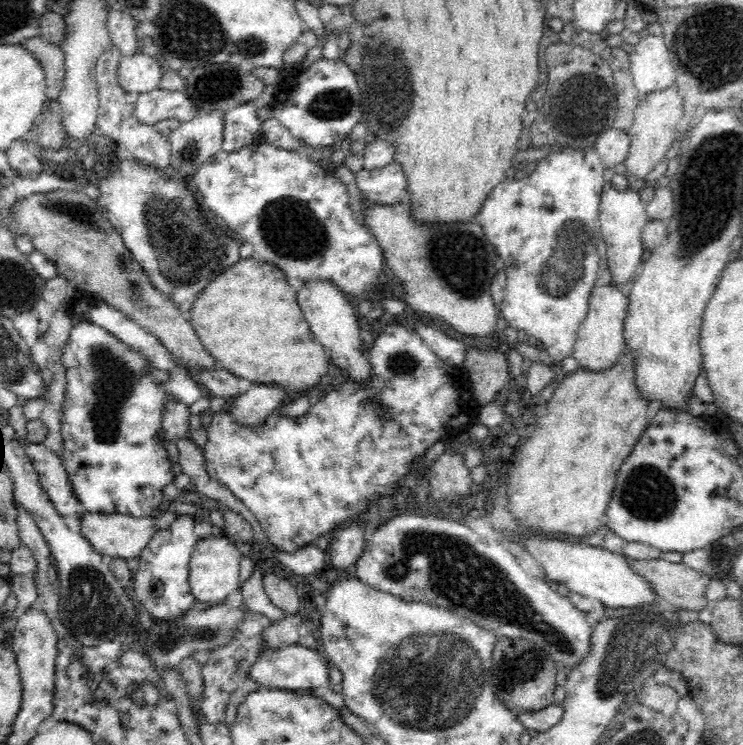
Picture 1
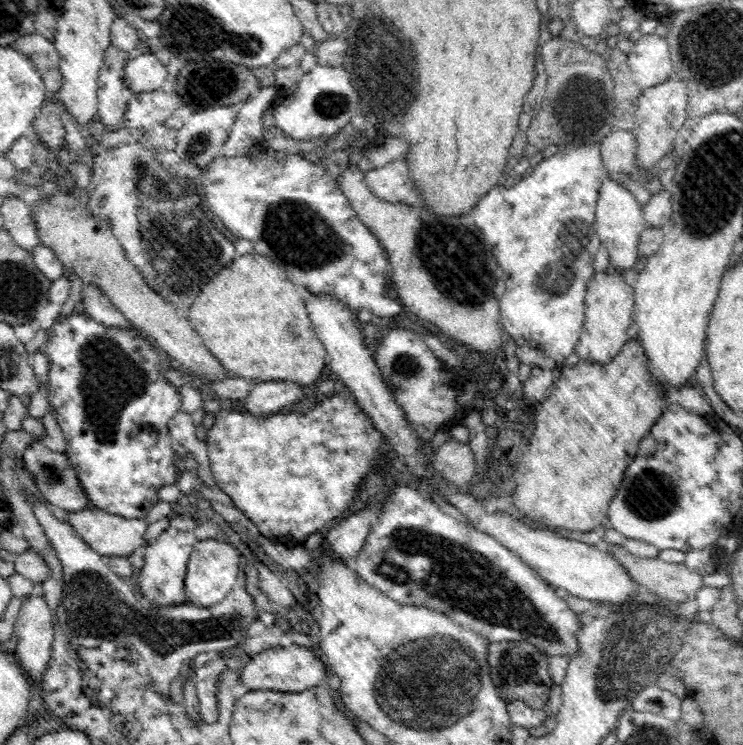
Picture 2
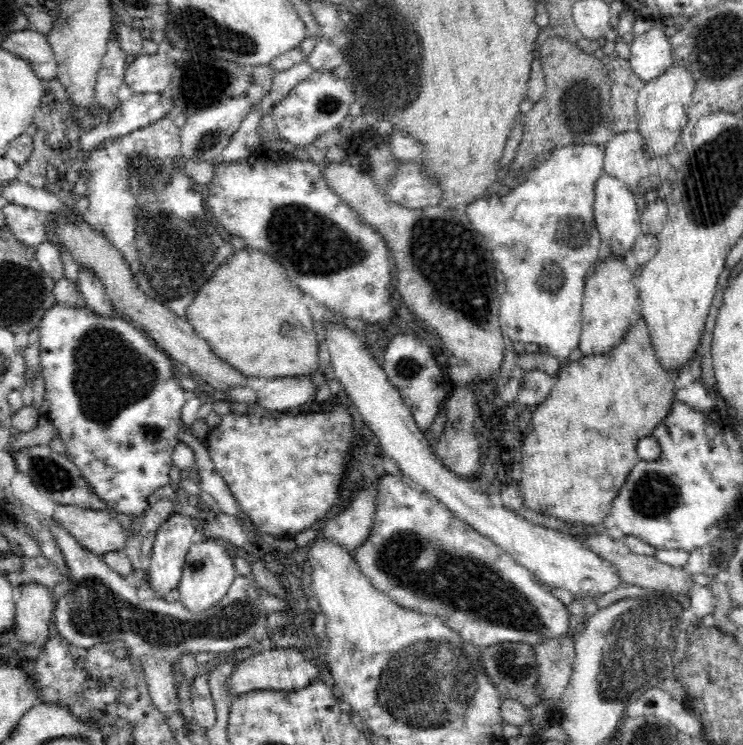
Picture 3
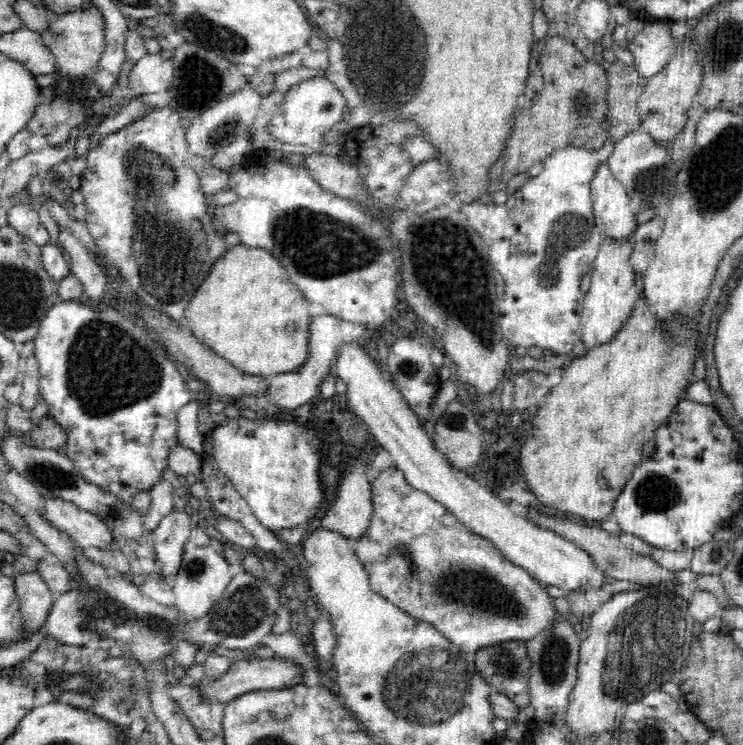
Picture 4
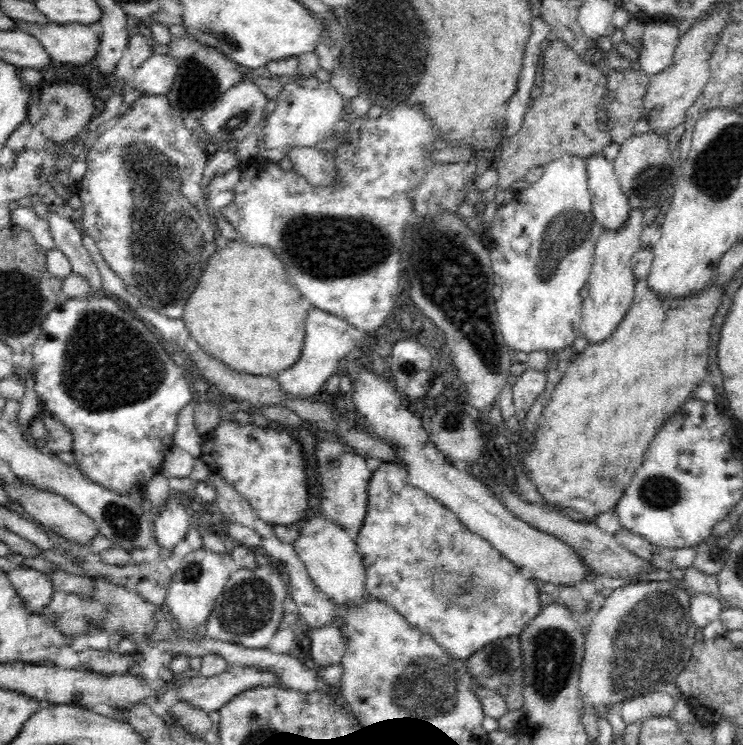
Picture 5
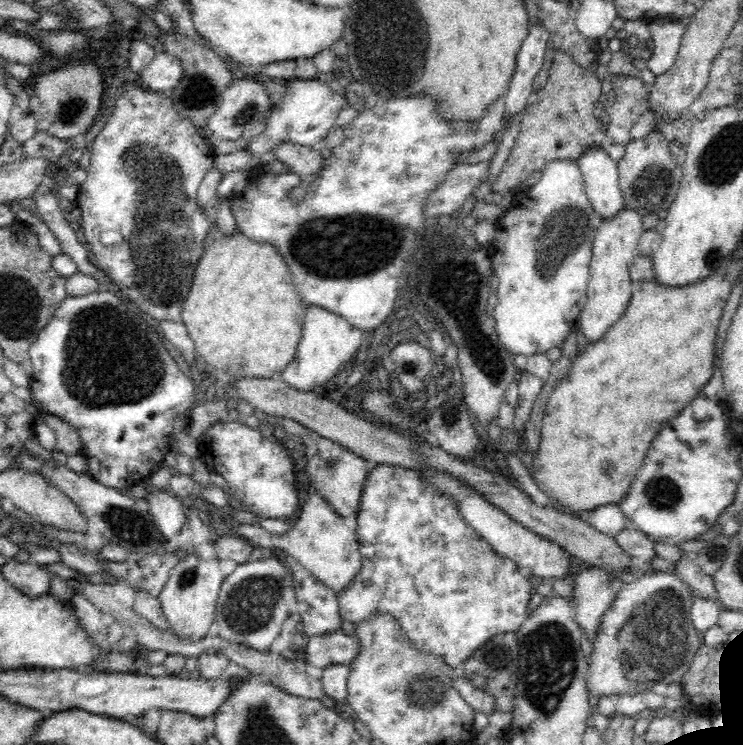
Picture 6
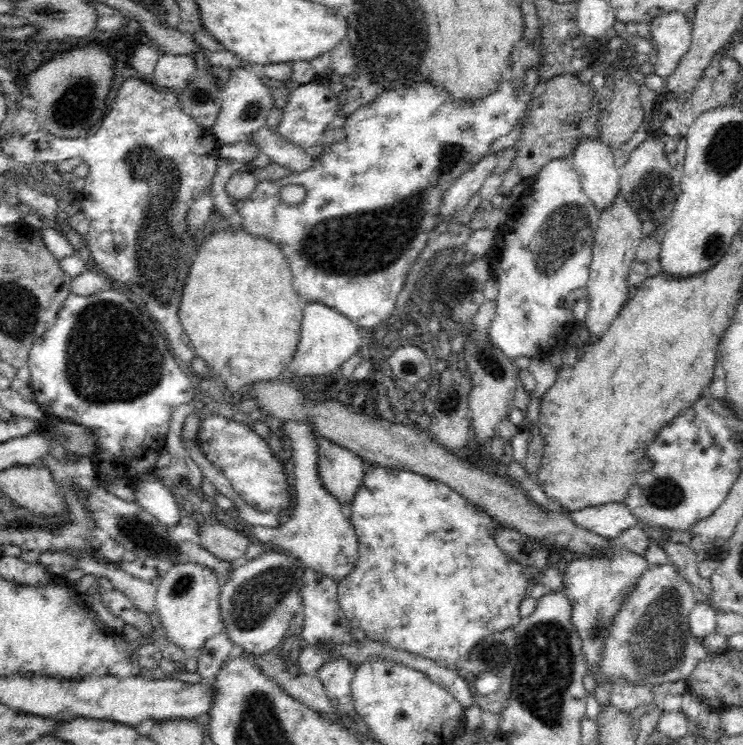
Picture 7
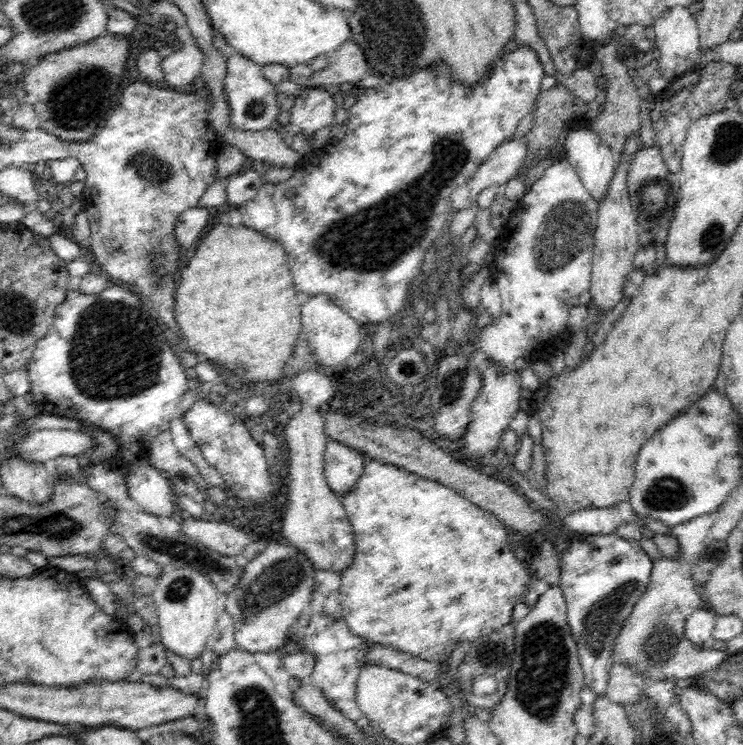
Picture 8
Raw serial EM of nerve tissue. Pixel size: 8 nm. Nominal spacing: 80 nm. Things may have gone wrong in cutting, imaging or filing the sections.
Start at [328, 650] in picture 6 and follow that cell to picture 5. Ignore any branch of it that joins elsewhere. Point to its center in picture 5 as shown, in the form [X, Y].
[328, 646]

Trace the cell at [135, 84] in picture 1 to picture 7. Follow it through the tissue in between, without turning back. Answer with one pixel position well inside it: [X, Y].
[172, 72]

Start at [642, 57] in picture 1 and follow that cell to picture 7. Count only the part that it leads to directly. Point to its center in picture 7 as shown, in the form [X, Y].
[672, 33]

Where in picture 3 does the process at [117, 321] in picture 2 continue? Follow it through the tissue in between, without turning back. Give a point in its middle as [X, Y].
[97, 301]

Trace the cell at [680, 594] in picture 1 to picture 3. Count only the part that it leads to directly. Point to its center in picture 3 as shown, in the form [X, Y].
[647, 572]

